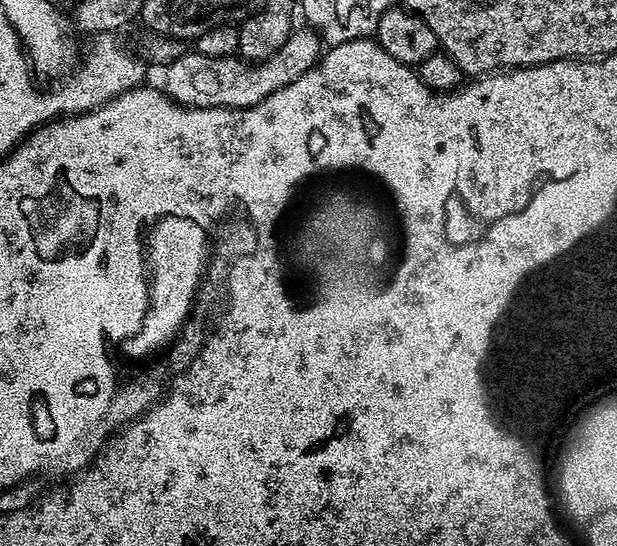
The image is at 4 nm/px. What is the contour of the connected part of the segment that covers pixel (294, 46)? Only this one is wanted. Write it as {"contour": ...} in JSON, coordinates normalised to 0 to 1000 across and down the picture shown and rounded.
{"contour":[[[498,48],[481,49],[464,77],[438,106],[404,114],[387,101],[340,106],[316,92],[300,93],[280,117],[264,126],[264,167],[277,183],[300,198],[404,198],[444,172],[457,158],[467,158],[496,128],[511,121],[522,101],[522,75]]]}

